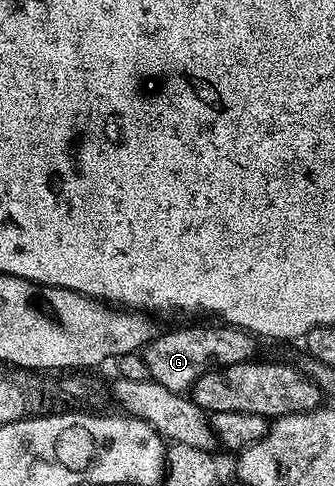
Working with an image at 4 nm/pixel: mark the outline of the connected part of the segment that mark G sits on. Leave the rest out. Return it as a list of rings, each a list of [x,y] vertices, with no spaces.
[[[220,326],[219,329],[181,329],[177,333],[156,336],[146,350],[145,358],[154,380],[169,391],[190,394],[212,371],[241,365],[256,356],[256,338],[245,329]]]

